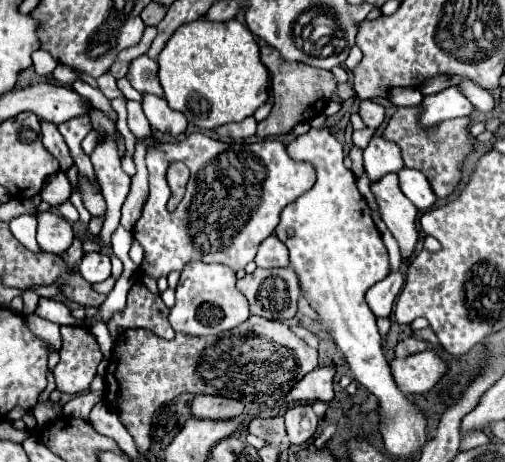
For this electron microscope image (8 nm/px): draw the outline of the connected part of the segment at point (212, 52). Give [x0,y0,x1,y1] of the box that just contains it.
[158,19,270,129]

